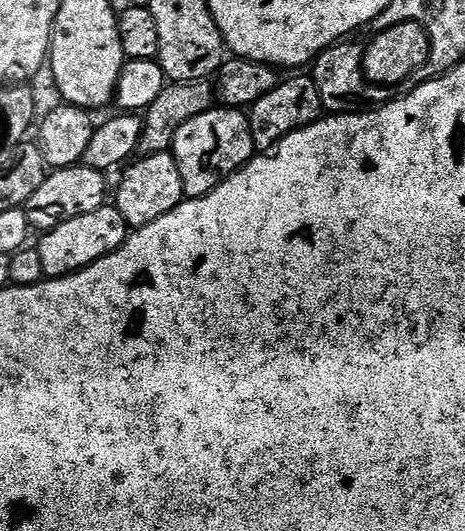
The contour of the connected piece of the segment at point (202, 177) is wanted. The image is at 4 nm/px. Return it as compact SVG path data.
M214 106L209 112L198 114L198 118L190 118L190 122L178 130L170 151L178 162L178 174L182 174L185 197L205 196L252 159L250 122L241 109Z

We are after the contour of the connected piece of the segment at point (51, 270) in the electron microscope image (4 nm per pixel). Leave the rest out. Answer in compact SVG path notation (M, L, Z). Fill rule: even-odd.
M105 206L98 210L90 210L90 214L78 214L78 218L70 218L70 222L62 222L62 226L54 226L43 233L40 244L35 245L38 258L42 258L42 270L49 280L57 280L89 268L94 262L106 258L114 250L118 250L128 241L130 229L126 218L114 206Z

